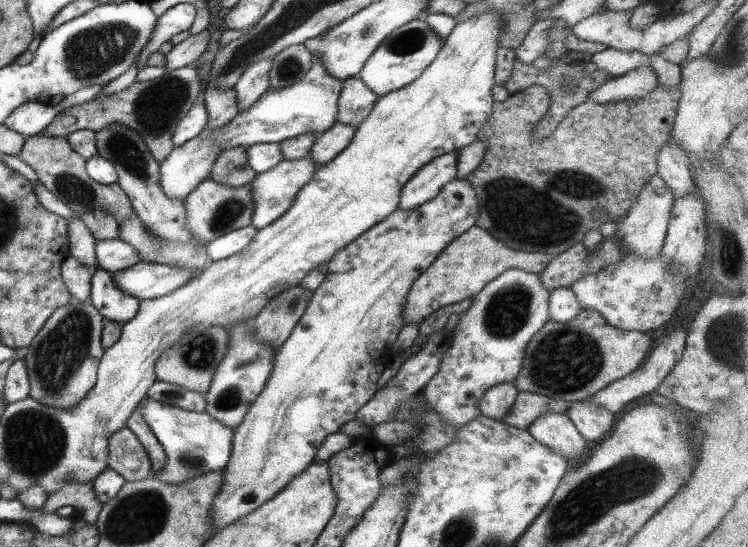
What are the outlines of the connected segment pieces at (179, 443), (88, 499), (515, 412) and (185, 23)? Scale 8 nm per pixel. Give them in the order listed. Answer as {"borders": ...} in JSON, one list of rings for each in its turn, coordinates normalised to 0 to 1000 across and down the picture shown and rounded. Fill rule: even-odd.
{"borders":[[[[191,728],[183,744],[219,823],[221,841],[211,865],[205,870],[207,878],[237,885],[303,852],[313,784],[295,775],[274,751],[249,751],[197,728]]],[[[88,881],[76,899],[70,899],[53,932],[61,940],[75,940],[83,925],[104,929],[110,951],[116,958],[126,958],[136,923],[127,914],[120,881]]],[[[697,717],[670,770],[689,782],[703,784],[723,755],[737,751],[755,757],[759,742],[761,737],[754,731]]],[[[239,5],[225,15],[210,31],[207,51],[202,60],[201,71],[186,95],[182,110],[182,126],[187,130],[194,122],[198,102],[210,95],[215,80],[227,77],[235,62],[250,57],[259,38],[261,16],[259,11],[247,5]]]]}

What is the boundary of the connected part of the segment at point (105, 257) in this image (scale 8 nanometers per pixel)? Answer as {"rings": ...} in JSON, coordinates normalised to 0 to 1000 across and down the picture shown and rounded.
{"rings":[[[159,435],[130,439],[124,455],[126,472],[132,492],[151,499],[172,490],[187,479],[179,453]]]}

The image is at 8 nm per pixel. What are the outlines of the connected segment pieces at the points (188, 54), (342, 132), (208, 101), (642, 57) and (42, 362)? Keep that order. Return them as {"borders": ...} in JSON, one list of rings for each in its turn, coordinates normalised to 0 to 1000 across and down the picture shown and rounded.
{"borders":[[[[270,55],[267,60],[253,64],[239,80],[231,82],[230,90],[219,99],[221,117],[218,124],[223,130],[245,124],[261,113],[271,93],[275,90],[279,77],[279,57]]],[[[448,223],[440,238],[425,245],[414,267],[410,289],[416,289],[424,303],[432,305],[469,261],[475,239],[477,239],[477,230]]],[[[277,159],[271,165],[271,183],[277,203],[277,225],[271,241],[282,241],[306,227],[318,207],[311,159]]],[[[810,86],[805,93],[791,99],[789,112],[797,124],[806,126],[820,141],[830,139],[841,128],[846,128],[857,119],[868,119],[866,101],[857,93],[829,93],[822,86]]],[[[100,545],[66,576],[28,653],[36,675],[43,731],[78,748],[91,748],[108,735],[128,697],[131,658],[139,642],[134,631],[139,587],[120,552],[106,552]]]]}

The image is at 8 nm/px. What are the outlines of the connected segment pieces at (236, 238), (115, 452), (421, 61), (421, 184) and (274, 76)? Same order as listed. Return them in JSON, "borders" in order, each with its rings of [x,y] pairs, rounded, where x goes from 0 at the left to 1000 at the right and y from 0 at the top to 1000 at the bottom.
{"borders":[[[[338,411],[318,417],[309,424],[302,424],[298,431],[291,431],[287,439],[281,439],[273,446],[277,481],[299,475],[306,468],[317,464],[338,435],[345,420]]],[[[167,781],[146,799],[143,852],[164,878],[180,881],[201,870],[203,845],[183,799]]],[[[564,33],[551,37],[509,75],[483,122],[479,141],[493,165],[507,177],[512,176],[515,170],[539,161],[543,154],[552,150],[567,124],[576,117],[591,80],[588,66],[584,66]]],[[[611,276],[584,285],[560,307],[533,355],[531,382],[555,380],[578,366],[590,344],[610,325]]],[[[405,79],[378,88],[364,104],[358,155],[362,163],[377,163],[400,150],[413,128],[416,112],[417,102]]]]}

